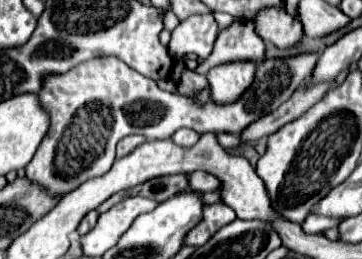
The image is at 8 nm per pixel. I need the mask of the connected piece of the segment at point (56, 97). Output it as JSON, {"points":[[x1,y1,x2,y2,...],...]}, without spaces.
{"points":[[316,52,300,54,300,56,292,56,292,58,266,58,256,66,254,82,250,84,250,88,236,102,216,104,208,98,206,104,198,104,194,98,186,98,186,96,178,96,178,94,170,94,170,92,160,90,154,80,134,72,132,68,128,68,116,56,92,58,86,64,74,66,72,70,68,70,62,76,48,76,44,80,42,92,38,92,38,96,40,96,40,102,44,104,44,108,50,112,50,130,48,130,48,136,44,136,42,144,38,146,34,158,28,162,26,176,32,182,42,184,52,194,72,192,74,188,78,188,88,178,102,176,112,168,116,144,124,136,146,134,148,140,152,140,152,138,170,138,182,126,194,128,196,132,240,134,248,124,252,124,260,116,266,116,266,114,274,112,280,104,284,104,300,88,300,84,314,72,316,62,318,62]]}

